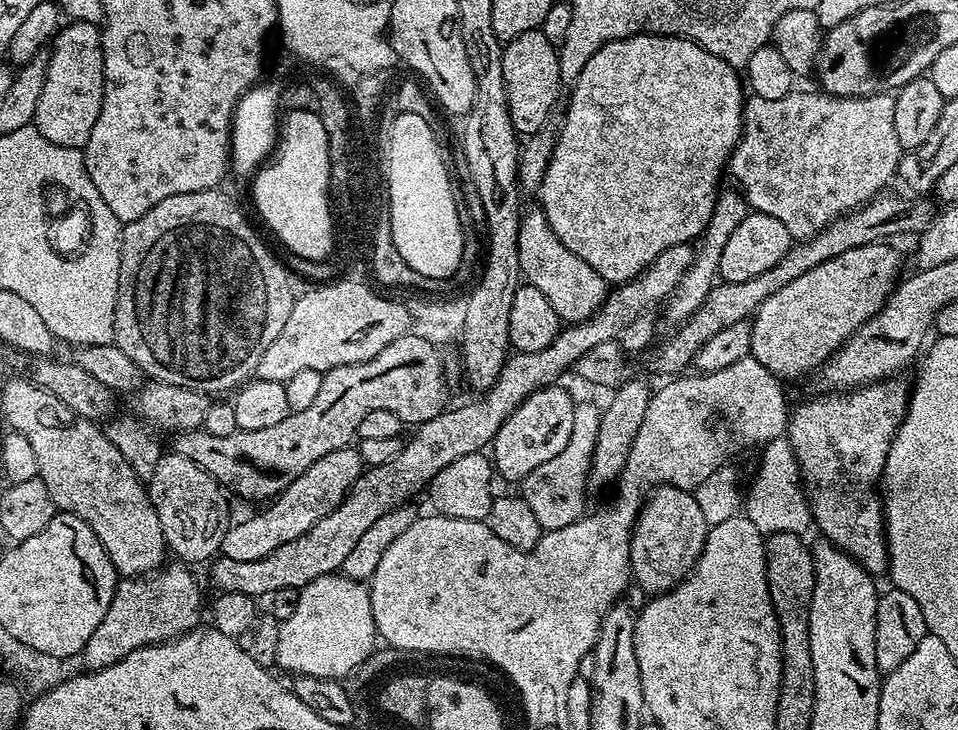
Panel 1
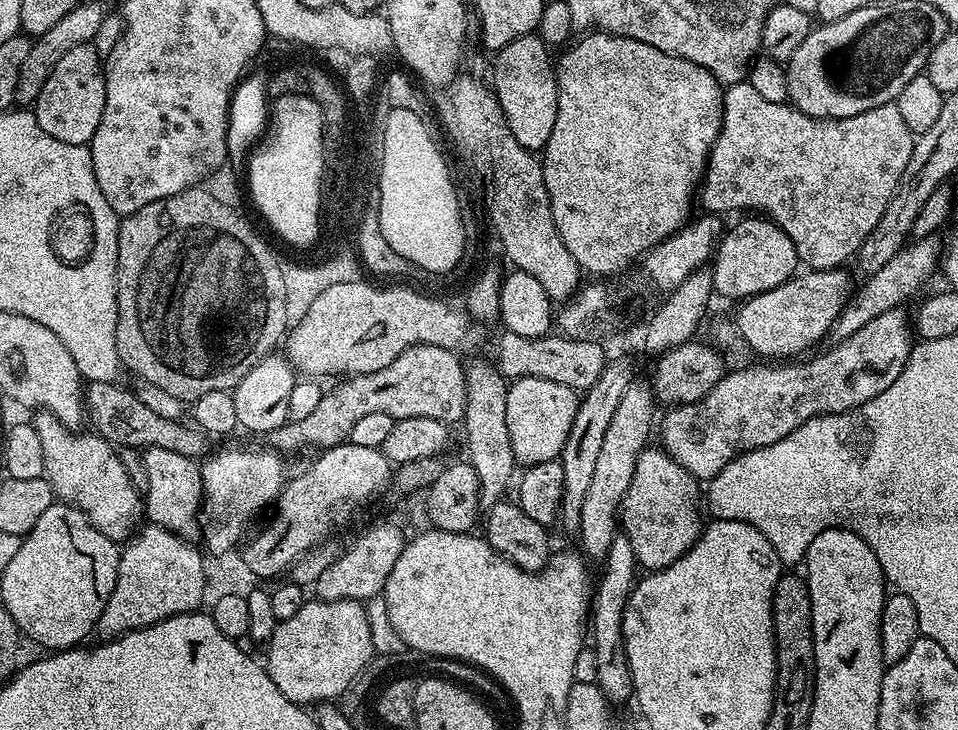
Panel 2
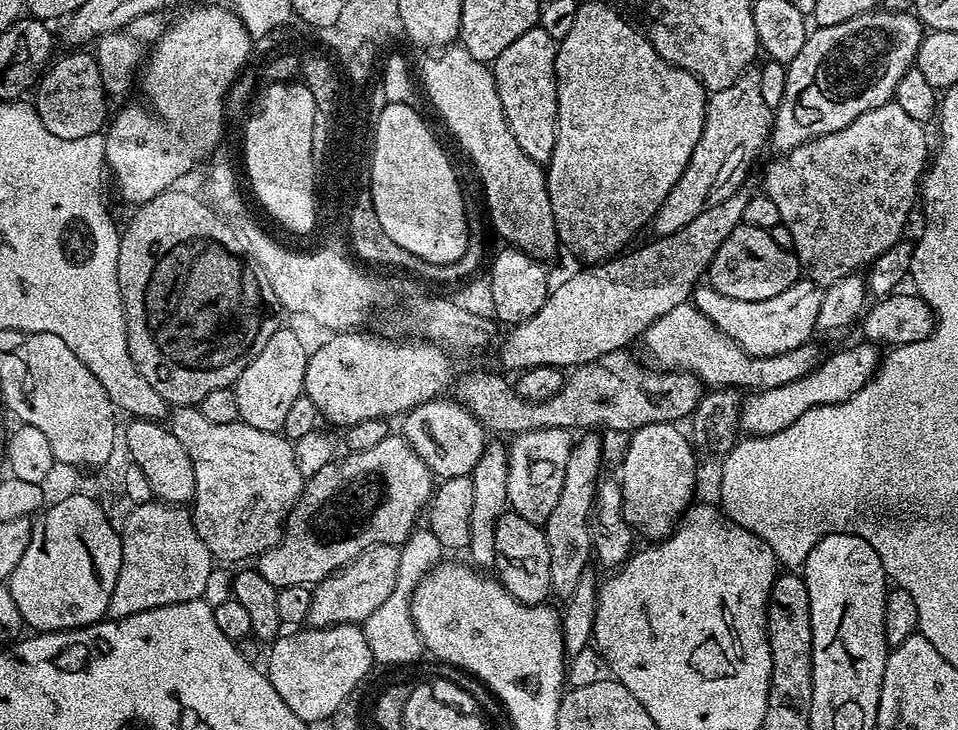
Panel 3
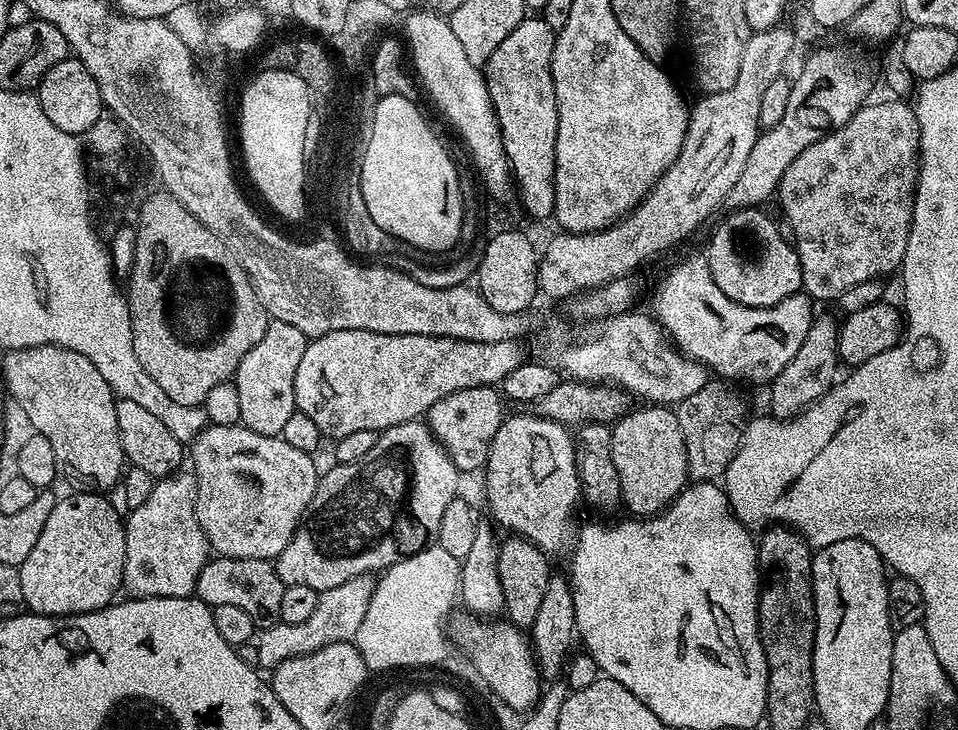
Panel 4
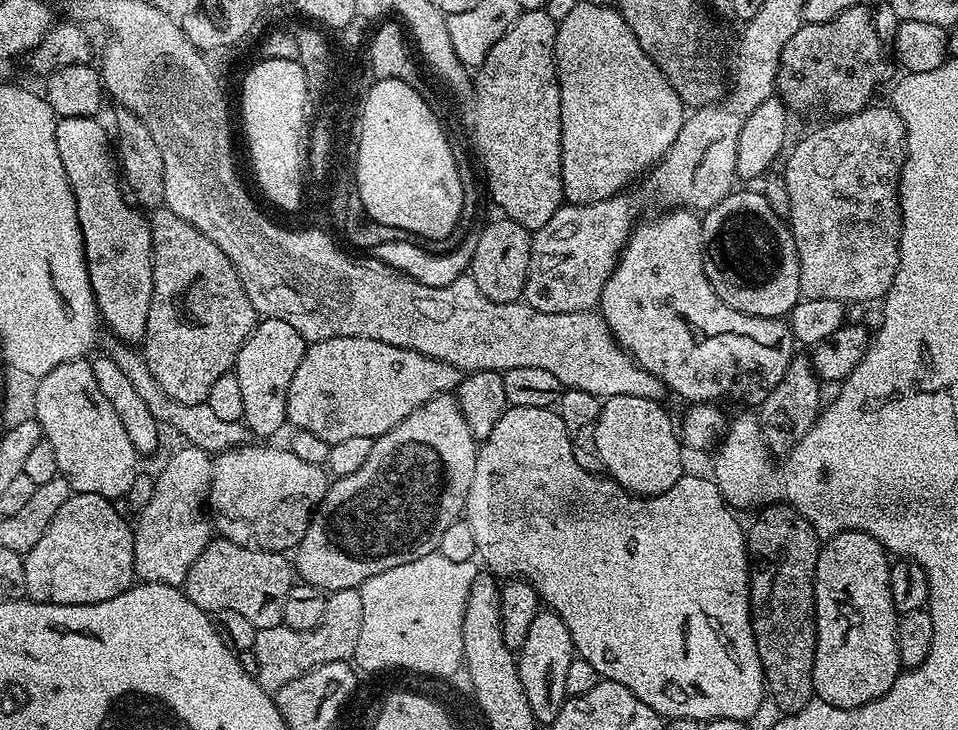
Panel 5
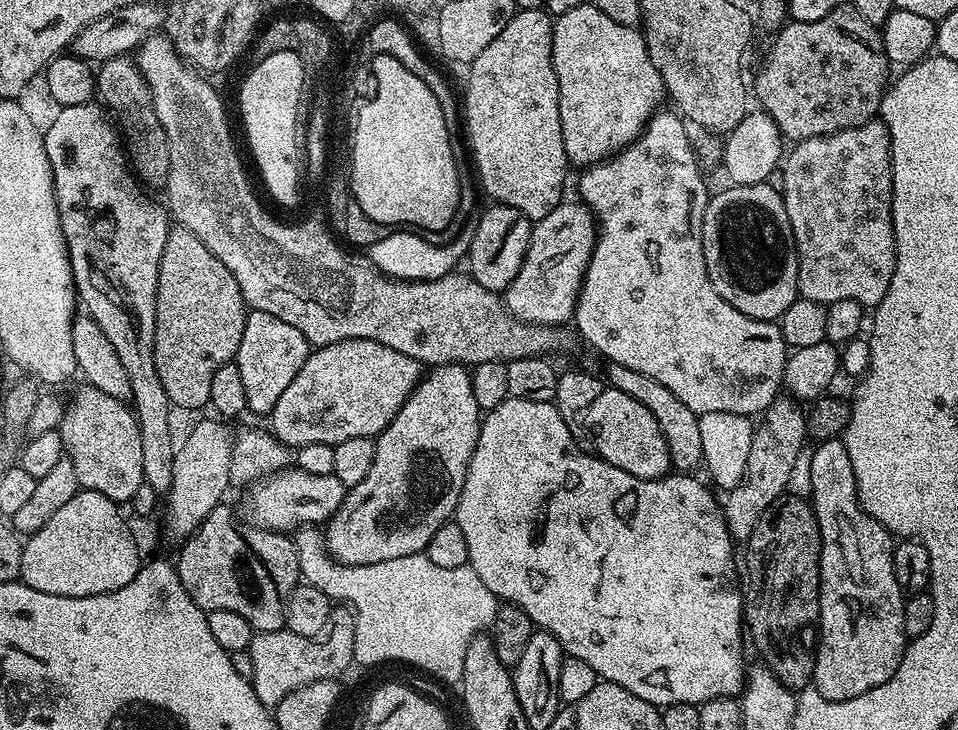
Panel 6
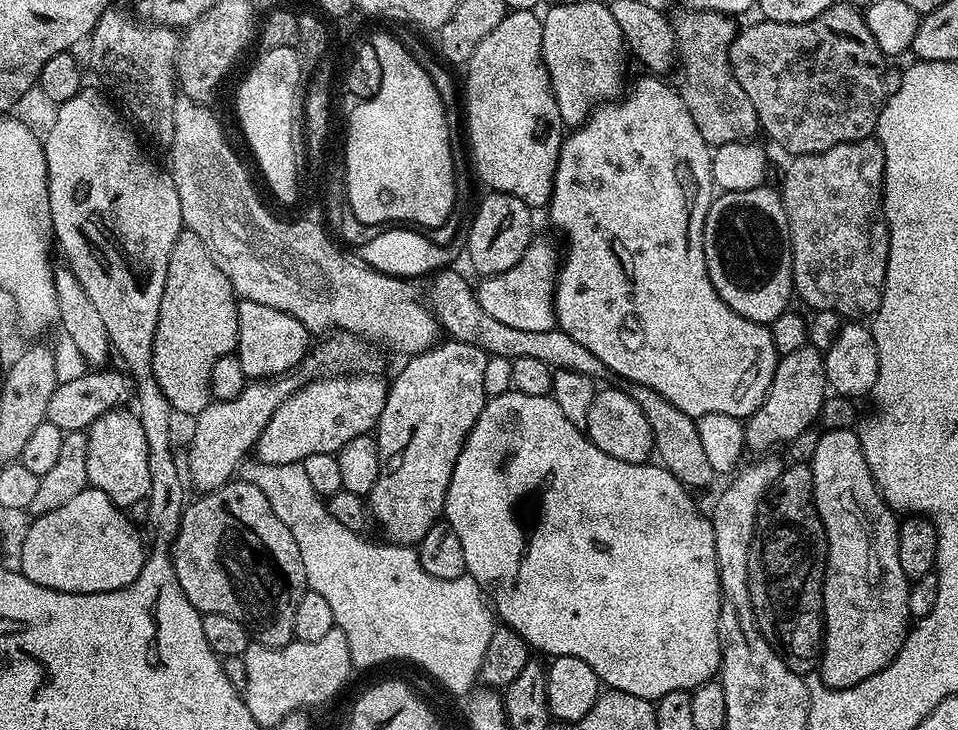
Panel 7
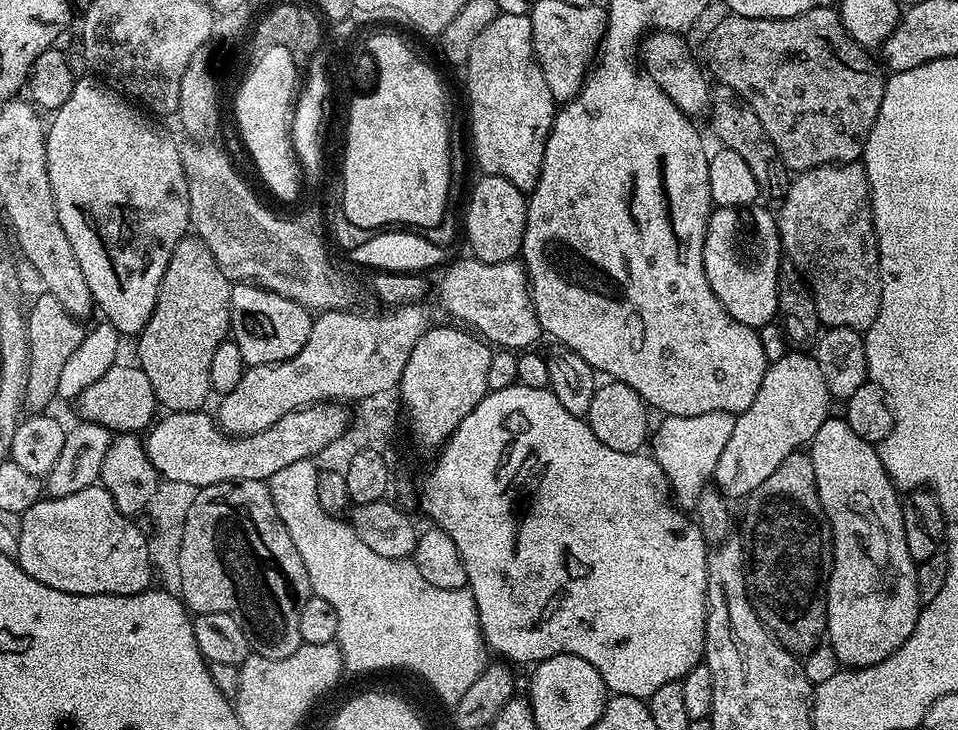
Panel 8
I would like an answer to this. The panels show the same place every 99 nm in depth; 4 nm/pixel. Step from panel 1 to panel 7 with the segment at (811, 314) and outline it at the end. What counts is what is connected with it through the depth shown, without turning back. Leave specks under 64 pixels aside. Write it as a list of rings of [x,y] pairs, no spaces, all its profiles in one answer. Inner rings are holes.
[[[643,74],[636,81],[627,85],[626,91],[619,98],[607,101],[603,104],[597,104],[592,109],[588,119],[580,125],[579,128],[573,128],[563,137],[560,145],[560,157],[556,163],[556,173],[554,174],[554,182],[552,183],[552,197],[546,209],[548,220],[556,228],[564,231],[564,236],[568,239],[568,253],[563,253],[562,263],[559,265],[556,274],[556,283],[552,294],[552,307],[556,309],[556,322],[563,332],[570,334],[570,338],[574,338],[574,342],[582,342],[582,346],[586,346],[586,350],[590,350],[590,354],[594,354],[594,358],[598,358],[598,362],[602,362],[608,367],[609,373],[614,377],[621,376],[624,382],[628,384],[641,384],[650,390],[657,392],[666,402],[670,402],[682,410],[682,414],[699,418],[706,414],[726,414],[727,416],[735,416],[737,418],[747,418],[758,410],[758,406],[766,398],[766,394],[770,390],[770,382],[774,378],[774,370],[778,353],[774,346],[774,338],[772,337],[772,329],[767,324],[759,324],[750,318],[742,318],[742,314],[738,314],[734,310],[730,310],[730,306],[726,306],[726,302],[722,302],[722,298],[714,290],[714,286],[708,277],[708,267],[706,266],[706,254],[704,253],[704,223],[706,222],[706,214],[710,210],[714,199],[714,185],[712,183],[712,153],[713,149],[702,138],[702,134],[698,134],[698,126],[694,126],[694,118],[690,118],[690,110],[686,110],[686,102],[680,97],[679,91],[675,87],[672,88],[668,84],[663,84],[661,77],[656,74]]]

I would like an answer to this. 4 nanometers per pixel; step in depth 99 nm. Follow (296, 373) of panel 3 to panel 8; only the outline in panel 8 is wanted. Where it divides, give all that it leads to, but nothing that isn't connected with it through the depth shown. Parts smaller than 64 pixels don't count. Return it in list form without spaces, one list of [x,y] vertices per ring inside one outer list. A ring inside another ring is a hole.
[[[236,282],[232,286],[231,339],[242,350],[245,365],[277,364],[294,358],[312,333],[313,313],[282,294],[274,294],[251,282]]]

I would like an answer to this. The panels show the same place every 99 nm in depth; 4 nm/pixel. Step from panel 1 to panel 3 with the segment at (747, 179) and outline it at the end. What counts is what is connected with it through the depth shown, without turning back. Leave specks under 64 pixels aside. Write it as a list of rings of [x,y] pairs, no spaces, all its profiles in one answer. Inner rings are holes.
[[[749,70],[742,73],[734,86],[726,86],[726,90],[718,90],[711,93],[708,98],[708,109],[706,110],[706,122],[702,126],[702,138],[698,138],[698,146],[694,146],[694,154],[690,154],[690,162],[686,170],[682,170],[682,178],[674,182],[674,190],[666,194],[666,202],[656,211],[656,216],[650,225],[651,231],[656,236],[669,236],[674,230],[682,230],[686,222],[698,218],[702,210],[710,210],[718,206],[718,202],[730,198],[739,188],[745,187],[748,171],[756,160],[756,155],[769,143],[772,134],[773,109],[762,102],[762,86],[760,85],[760,73]],[[889,102],[882,106],[874,106],[874,110],[866,110],[850,126],[838,130],[834,134],[825,136],[815,136],[810,142],[800,144],[794,150],[783,153],[768,168],[768,173],[764,176],[764,188],[768,191],[768,196],[772,199],[772,204],[776,207],[776,212],[780,215],[780,220],[784,223],[784,228],[788,231],[788,236],[792,239],[790,243],[791,251],[795,252],[796,260],[799,262],[803,275],[815,284],[827,286],[838,282],[840,278],[846,278],[851,272],[860,272],[865,266],[871,265],[873,260],[877,260],[890,246],[894,246],[905,235],[904,227],[908,224],[908,215],[912,212],[912,207],[918,204],[918,189],[922,184],[922,177],[925,175],[926,167],[930,162],[930,148],[928,152],[928,136],[925,125],[914,122],[910,114],[905,114],[902,106],[895,102]]]

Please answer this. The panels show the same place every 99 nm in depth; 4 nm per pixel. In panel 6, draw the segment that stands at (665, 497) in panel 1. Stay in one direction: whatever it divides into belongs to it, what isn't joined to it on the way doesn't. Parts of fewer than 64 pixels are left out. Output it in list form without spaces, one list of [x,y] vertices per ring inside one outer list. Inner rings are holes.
[[[605,387],[590,406],[586,428],[589,433],[592,431],[591,447],[595,455],[610,462],[610,466],[618,466],[618,470],[626,470],[626,474],[634,474],[634,478],[643,480],[669,475],[672,463],[666,438],[654,414],[650,414],[638,398],[630,398],[630,394],[622,394],[617,388]]]

